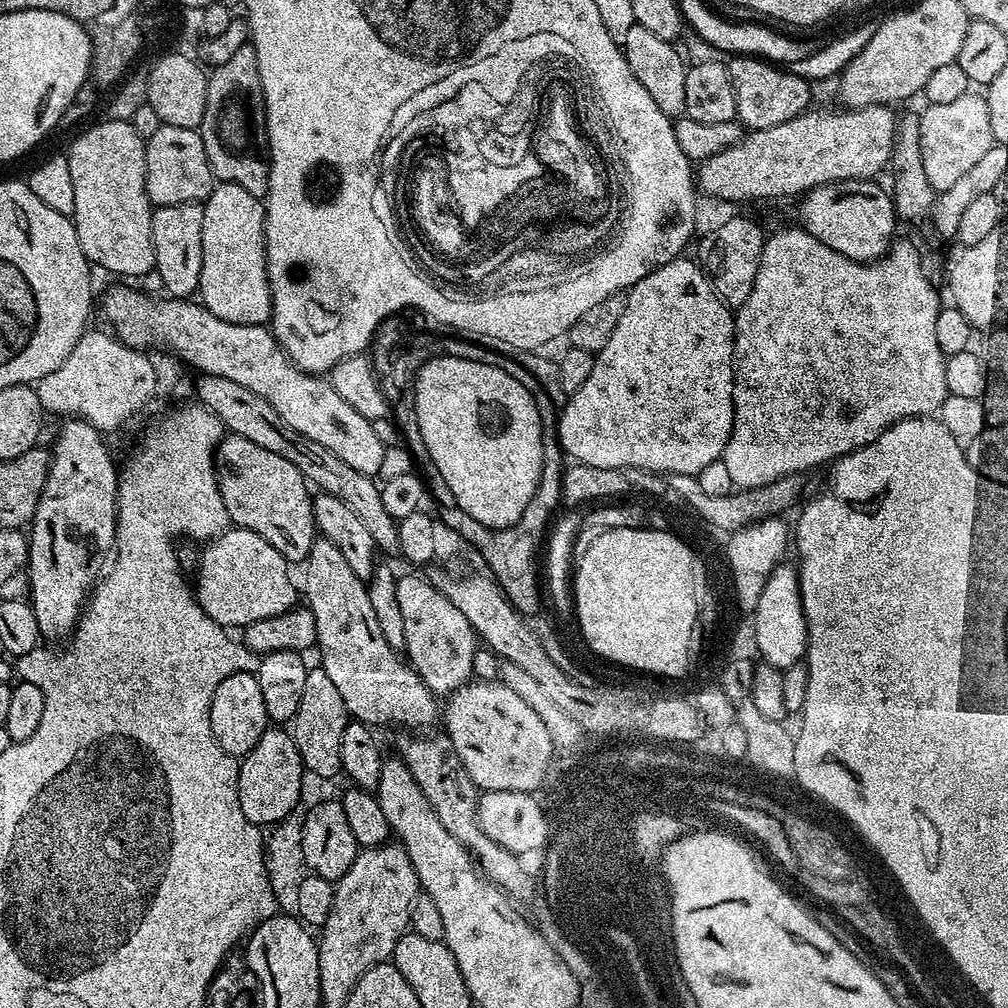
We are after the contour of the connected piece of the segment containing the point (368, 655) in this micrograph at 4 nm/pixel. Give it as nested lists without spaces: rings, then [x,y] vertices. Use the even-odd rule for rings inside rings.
[[[318,538],[312,544],[308,559],[303,561],[304,588],[302,584],[302,596],[306,599],[306,607],[314,614],[314,624],[318,626],[316,635],[316,648],[320,652],[319,667],[326,670],[326,675],[334,681],[334,687],[346,702],[349,715],[369,726],[376,724],[394,723],[398,726],[406,726],[412,732],[427,731],[435,721],[440,718],[440,704],[437,697],[426,686],[426,682],[417,674],[415,667],[406,662],[401,653],[395,652],[382,635],[382,629],[378,627],[378,617],[374,614],[374,606],[370,606],[370,594],[365,581],[350,570],[346,558],[334,542]]]

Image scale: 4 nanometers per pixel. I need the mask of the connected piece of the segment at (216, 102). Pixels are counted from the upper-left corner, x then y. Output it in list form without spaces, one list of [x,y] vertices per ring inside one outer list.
[[[252,43],[238,46],[235,54],[226,62],[215,65],[208,72],[206,90],[206,114],[198,129],[202,146],[206,146],[206,158],[212,167],[213,177],[217,181],[242,186],[242,190],[258,197],[268,194],[268,131],[264,125],[264,95],[262,78],[258,74],[258,54]]]

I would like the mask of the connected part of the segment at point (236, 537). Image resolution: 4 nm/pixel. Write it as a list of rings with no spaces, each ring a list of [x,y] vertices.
[[[229,527],[221,536],[215,537],[207,545],[208,549],[200,556],[200,569],[196,572],[194,580],[194,595],[196,601],[214,618],[214,622],[224,625],[232,630],[234,626],[243,626],[250,622],[258,622],[258,618],[274,618],[274,614],[289,612],[298,604],[298,588],[292,585],[292,576],[288,573],[289,561],[285,560],[266,538],[254,534],[245,528]]]

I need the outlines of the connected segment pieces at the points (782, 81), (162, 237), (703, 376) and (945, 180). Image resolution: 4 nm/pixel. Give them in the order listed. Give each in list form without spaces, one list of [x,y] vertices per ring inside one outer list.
[[[747,54],[733,55],[727,65],[730,86],[734,86],[736,120],[745,129],[754,132],[766,130],[770,126],[790,122],[790,118],[809,111],[813,85],[787,67]]]
[[[203,203],[156,206],[152,210],[152,241],[154,242],[155,275],[160,275],[169,297],[188,298],[199,289],[202,274]]]
[[[677,258],[666,262],[666,266],[658,266],[646,278],[642,278],[633,288],[627,289],[622,318],[618,318],[618,326],[614,326],[614,334],[610,334],[610,342],[595,353],[594,370],[590,370],[590,378],[578,386],[576,392],[569,395],[564,408],[559,409],[560,446],[575,463],[611,470],[644,469],[659,474],[690,474],[699,476],[700,471],[710,462],[721,459],[724,447],[730,438],[730,430],[734,422],[734,382],[732,381],[732,343],[736,337],[734,312],[720,295],[712,288],[704,269],[695,259]]]
[[[970,90],[962,94],[955,102],[946,102],[943,106],[928,104],[924,113],[919,113],[920,145],[922,146],[922,167],[926,178],[937,193],[946,191],[966,170],[974,167],[993,146],[990,130],[990,110],[987,99],[979,91]]]

